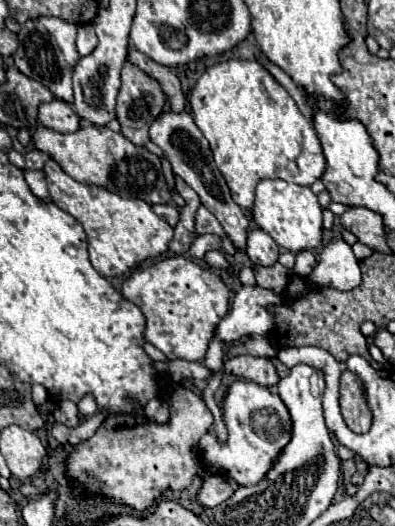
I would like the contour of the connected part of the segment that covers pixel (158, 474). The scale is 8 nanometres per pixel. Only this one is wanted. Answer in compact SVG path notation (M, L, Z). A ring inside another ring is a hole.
M181 386L169 396L169 410L171 418L167 424L157 424L141 416L109 416L93 438L73 446L67 458L67 476L73 486L105 494L135 510L145 510L165 490L187 488L199 472L197 442L209 432L213 414L199 394Z

